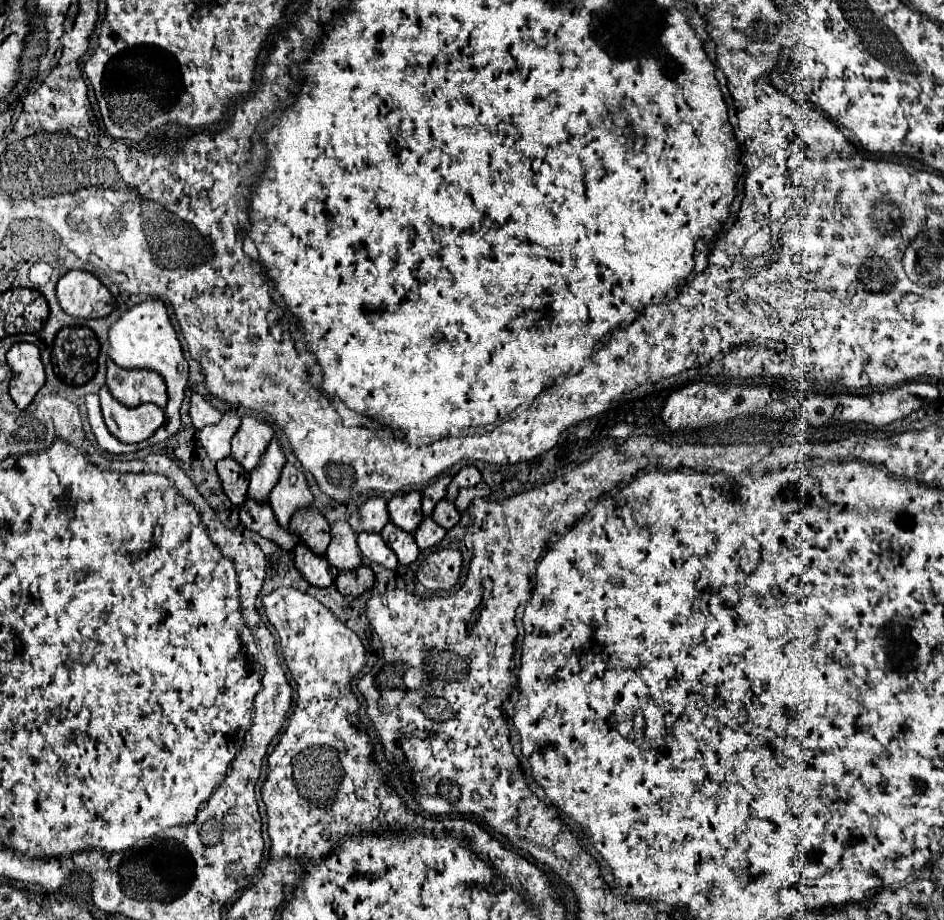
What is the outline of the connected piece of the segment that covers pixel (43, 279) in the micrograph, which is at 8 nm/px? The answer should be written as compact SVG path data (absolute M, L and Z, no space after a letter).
M44 261L34 263L34 265L30 267L30 281L32 281L34 285L44 285L44 283L48 283L50 275L52 275L52 267L50 267L48 263L44 263Z

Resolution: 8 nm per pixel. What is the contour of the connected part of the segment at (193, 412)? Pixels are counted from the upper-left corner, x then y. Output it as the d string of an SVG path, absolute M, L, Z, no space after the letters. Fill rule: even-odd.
M192 393L192 401L190 401L190 419L192 425L196 429L202 429L206 425L214 425L218 423L222 417L222 413L200 393Z

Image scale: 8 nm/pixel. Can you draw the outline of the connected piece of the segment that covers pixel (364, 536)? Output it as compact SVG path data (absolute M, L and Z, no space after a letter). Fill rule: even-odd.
M358 533L358 547L362 551L362 555L368 559L368 561L374 561L374 563L380 563L388 569L396 569L398 565L398 559L394 555L394 551L384 543L384 539L380 535L374 535L374 533Z

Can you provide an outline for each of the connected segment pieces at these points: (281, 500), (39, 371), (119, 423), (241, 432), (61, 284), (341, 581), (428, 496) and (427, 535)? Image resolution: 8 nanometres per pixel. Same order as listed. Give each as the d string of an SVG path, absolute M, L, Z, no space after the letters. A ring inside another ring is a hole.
M286 463L282 467L282 475L278 483L274 485L274 491L270 491L270 507L282 527L288 527L290 517L300 509L312 505L312 493L308 487L306 477L302 471L298 471L292 463Z
M14 343L6 353L6 359L12 369L10 395L20 409L26 409L46 383L40 349L34 343Z
M102 387L98 395L106 425L110 433L122 443L140 443L148 439L164 423L164 411L156 405L146 403L130 409L122 405L118 399L114 399L108 387Z
M246 415L242 419L240 429L236 431L236 435L232 439L232 457L246 471L252 471L258 465L260 455L264 453L264 449L272 437L274 437L274 431L272 431L270 423Z
M68 271L62 275L56 285L56 295L62 309L72 317L98 319L116 309L112 293L88 271Z
M360 565L356 571L340 571L336 577L336 587L342 595L358 597L374 583L374 573L368 565Z
M444 475L444 477L436 479L434 483L430 483L430 485L422 491L422 511L424 511L424 515L432 515L434 505L436 505L440 499L444 499L446 487L448 487L450 481L452 481L452 477L450 477L450 475Z
M424 517L422 523L420 523L420 527L414 531L414 539L416 539L416 543L418 543L418 547L420 547L422 551L434 547L436 543L440 543L444 535L446 535L446 529L438 527L438 525L432 521L432 517Z

